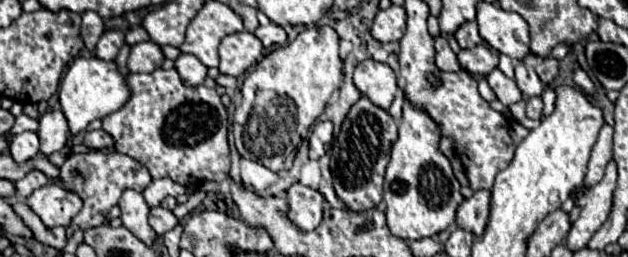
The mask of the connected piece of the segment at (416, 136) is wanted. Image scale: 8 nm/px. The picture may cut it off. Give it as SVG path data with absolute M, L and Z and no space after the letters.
M405 97L403 115L399 121L399 139L393 143L383 185L387 225L395 237L413 241L437 235L455 225L457 209L465 197L459 191L461 185L453 175L449 159L439 151L441 137L441 129L435 125L431 115L425 109L411 105Z

